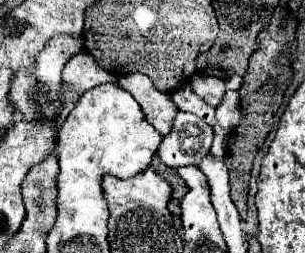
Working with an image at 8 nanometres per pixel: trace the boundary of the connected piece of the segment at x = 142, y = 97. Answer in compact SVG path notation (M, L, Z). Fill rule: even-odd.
M130 72L130 74L120 76L118 86L122 86L126 92L130 92L134 96L134 100L140 104L146 120L162 136L166 136L170 132L172 120L178 112L170 94L164 94L164 92L156 90L152 80L146 78L144 74L140 74L140 72Z

